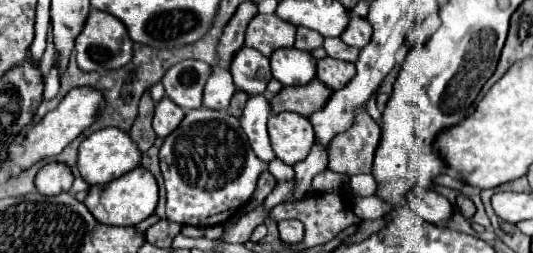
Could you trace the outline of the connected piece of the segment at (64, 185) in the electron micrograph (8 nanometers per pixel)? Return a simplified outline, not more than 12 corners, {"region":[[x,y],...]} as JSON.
{"region":[[46,164],[36,174],[44,196],[68,192],[74,176],[66,164]]}

